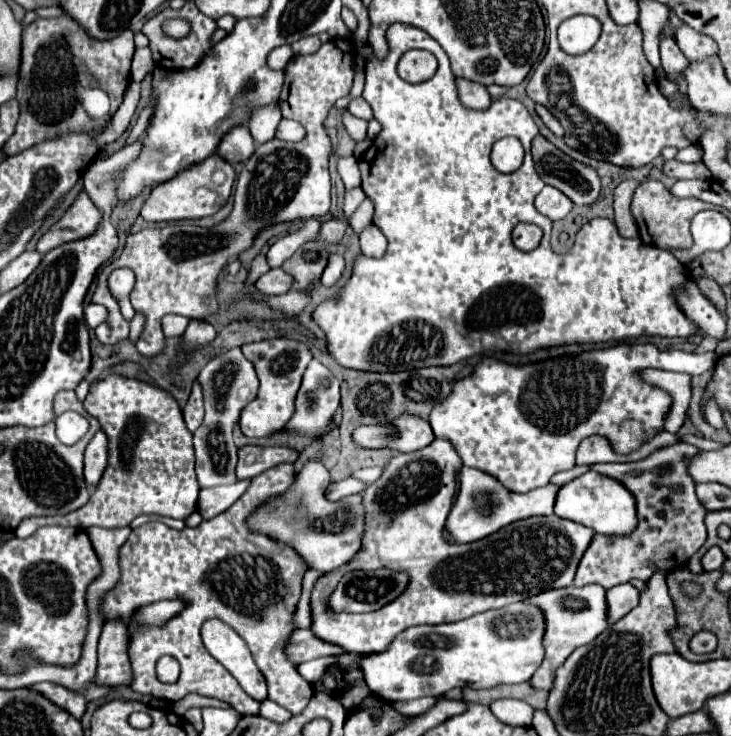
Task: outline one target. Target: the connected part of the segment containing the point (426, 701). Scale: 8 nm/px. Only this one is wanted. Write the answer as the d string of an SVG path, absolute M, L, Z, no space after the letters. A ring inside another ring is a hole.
M421 698L421 700L409 700L409 702L395 702L395 708L401 712L401 714L421 714L425 712L427 708L431 708L435 704L435 698Z

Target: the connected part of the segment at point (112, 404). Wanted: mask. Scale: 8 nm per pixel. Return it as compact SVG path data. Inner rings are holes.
M109 374L91 384L83 406L91 416L99 420L103 432L109 438L109 460L101 476L103 482L99 482L87 506L81 506L71 514L25 518L15 530L17 538L27 538L37 528L49 524L71 526L71 522L83 522L83 530L89 526L123 528L141 514L157 514L169 518L177 516L179 520L185 520L197 510L199 484L193 472L195 455L191 432L187 430L181 408L171 392L145 380ZM107 496L109 502L103 502L101 510L101 500Z

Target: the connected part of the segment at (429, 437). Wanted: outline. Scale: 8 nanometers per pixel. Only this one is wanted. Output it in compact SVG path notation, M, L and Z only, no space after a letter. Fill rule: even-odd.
M401 416L389 426L359 426L353 432L353 440L363 448L395 448L399 452L413 452L433 442L433 430L429 422L417 416Z

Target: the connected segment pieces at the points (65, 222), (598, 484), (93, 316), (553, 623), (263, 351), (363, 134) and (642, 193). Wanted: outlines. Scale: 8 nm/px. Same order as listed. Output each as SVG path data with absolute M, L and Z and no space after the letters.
M85 190L77 196L77 200L71 204L71 208L63 214L59 222L55 222L37 242L39 254L47 254L49 250L71 242L85 238L95 232L95 228L101 222L101 212L95 208L91 198L87 196Z
M583 474L561 486L559 498L555 500L555 514L559 518L567 518L579 522L597 534L629 534L635 528L635 498L631 492L605 476L599 474Z
M89 304L89 306L85 306L85 324L89 326L89 328L97 328L103 320L105 320L105 308L103 306L97 306L97 304Z
M587 584L587 586L567 586L567 588L555 588L547 590L543 594L537 594L535 598L527 600L529 604L535 604L547 622L547 630L543 636L543 648L545 648L545 658L539 670L531 678L533 688L551 688L553 682L553 672L567 660L567 656L589 642L593 642L607 626L607 604L605 604L605 590L603 586Z
M264 340L244 344L241 350L251 361L257 378L259 378L259 394L253 402L245 406L241 412L241 432L249 438L263 438L279 432L295 410L295 394L299 390L303 374L311 360L311 354L305 344L295 340Z
M343 112L343 126L347 130L347 134L353 138L353 140L365 140L367 138L367 120L361 120L361 118L355 118L353 114L349 112Z
M647 180L647 182L641 182L637 186L637 190L633 192L633 198L631 198L631 214L639 226L639 234L641 234L641 240L647 244L647 246L655 246L655 248L661 248L661 250L687 250L693 246L693 238L691 238L691 220L697 212L701 210L707 210L709 204L707 202L701 202L701 200L695 200L695 198L675 198L661 182L657 180Z

